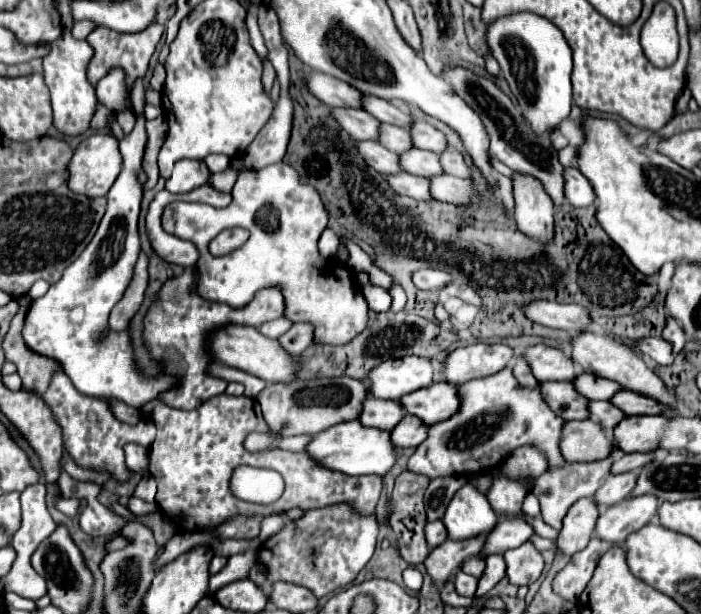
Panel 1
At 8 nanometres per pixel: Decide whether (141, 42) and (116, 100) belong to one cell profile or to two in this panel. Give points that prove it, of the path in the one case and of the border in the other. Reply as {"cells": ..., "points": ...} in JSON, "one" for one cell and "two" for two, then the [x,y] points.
{"cells":"two","points":[[95,87],[97,87],[97,84],[103,77],[107,76],[110,70],[120,69],[124,73],[127,92],[130,93]]}

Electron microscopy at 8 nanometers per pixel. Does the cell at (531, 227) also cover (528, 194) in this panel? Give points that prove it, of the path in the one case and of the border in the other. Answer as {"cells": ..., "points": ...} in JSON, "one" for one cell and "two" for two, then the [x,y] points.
{"cells":"one","points":[[527,211]]}

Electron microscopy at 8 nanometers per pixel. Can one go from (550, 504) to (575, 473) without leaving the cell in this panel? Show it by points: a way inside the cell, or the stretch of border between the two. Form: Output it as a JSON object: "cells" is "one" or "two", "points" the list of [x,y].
{"cells":"one","points":[[564,491]]}

